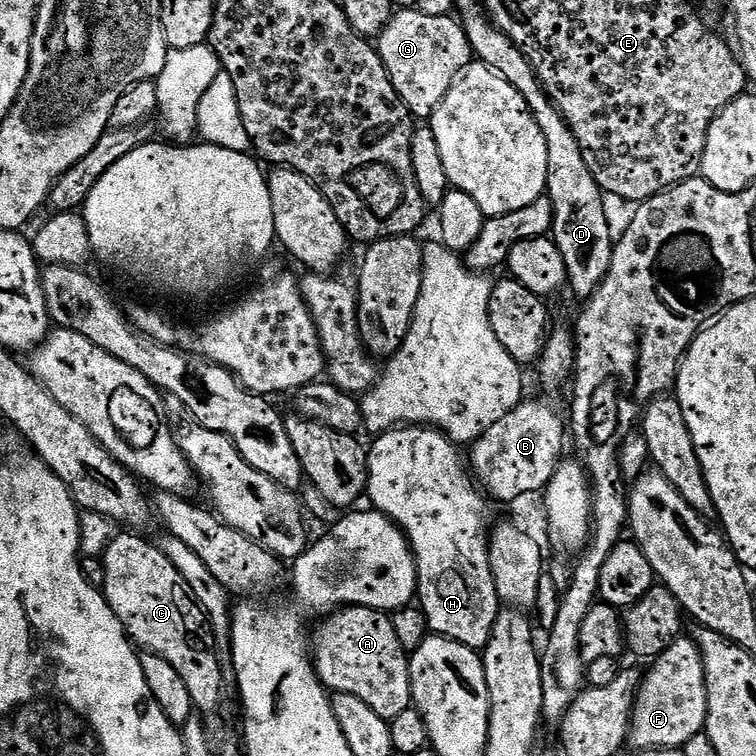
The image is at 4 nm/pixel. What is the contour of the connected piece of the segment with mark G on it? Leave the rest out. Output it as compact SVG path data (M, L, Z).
M419 10L397 11L380 31L378 51L400 101L416 118L431 117L453 82L474 60L459 19L452 16L430 18Z

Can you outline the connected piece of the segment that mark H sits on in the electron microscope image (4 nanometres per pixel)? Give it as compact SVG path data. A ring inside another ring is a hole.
M401 426L379 433L373 440L376 441L372 448L370 444L367 449L366 500L408 538L408 546L416 559L415 599L418 604L420 600L420 612L428 623L427 631L464 644L467 648L483 649L491 628L490 615L484 609L484 592L480 589L480 567L483 569L486 564L486 533L490 528L489 501L466 475L461 449L435 428Z

